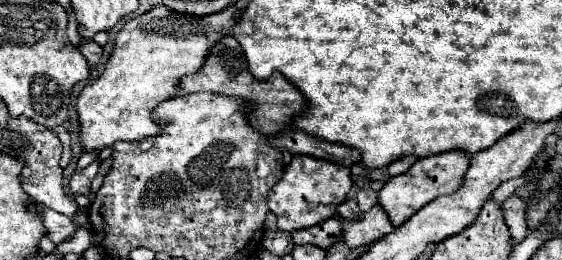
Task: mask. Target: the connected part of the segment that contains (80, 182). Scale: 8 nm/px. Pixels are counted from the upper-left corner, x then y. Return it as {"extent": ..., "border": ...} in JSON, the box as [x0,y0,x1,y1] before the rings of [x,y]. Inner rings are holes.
{"extent":[70,159,100,195],"border":[[[100,159],[90,163],[86,169],[78,169],[70,179],[70,193],[72,195],[88,195],[90,193],[90,183],[96,177],[98,169],[100,169]]]}

